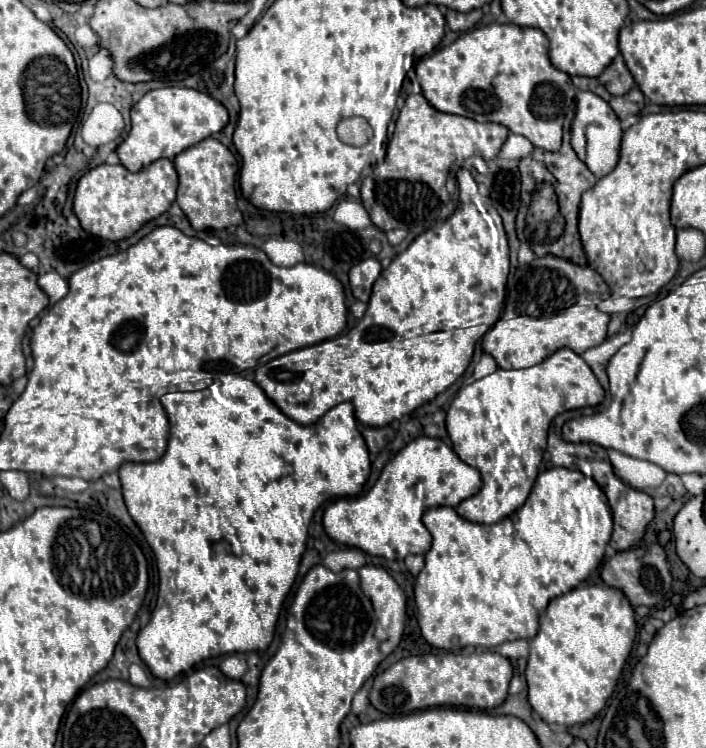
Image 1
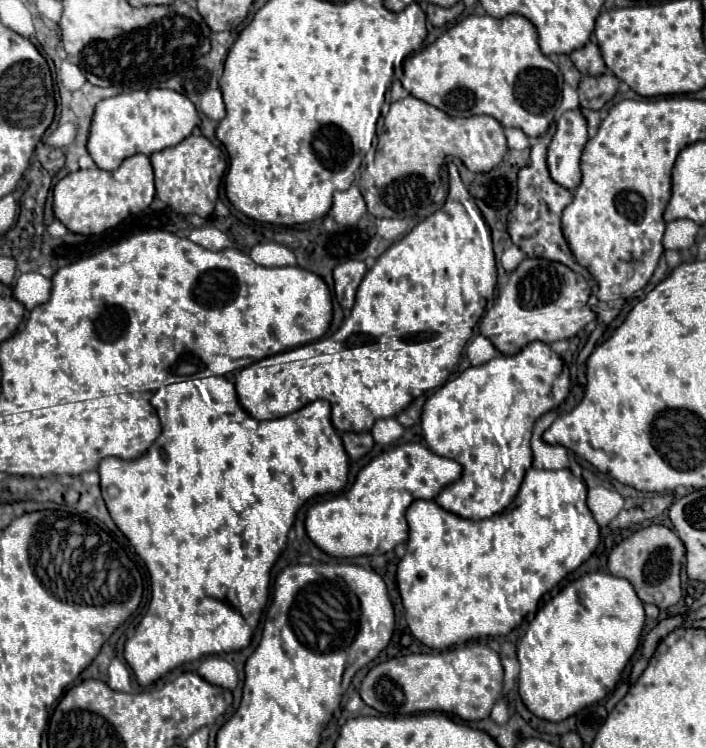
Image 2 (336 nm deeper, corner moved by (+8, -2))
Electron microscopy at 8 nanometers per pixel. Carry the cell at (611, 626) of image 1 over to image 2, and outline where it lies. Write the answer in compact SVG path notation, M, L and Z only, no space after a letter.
M588 573L576 579L538 609L526 635L516 645L520 661L518 689L524 705L540 719L564 721L576 711L606 698L617 687L624 667L638 649L642 627L644 607L626 579L614 577L610 573Z

